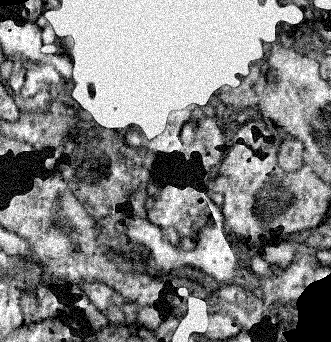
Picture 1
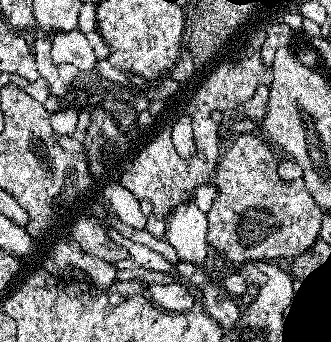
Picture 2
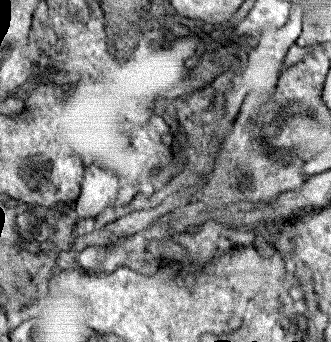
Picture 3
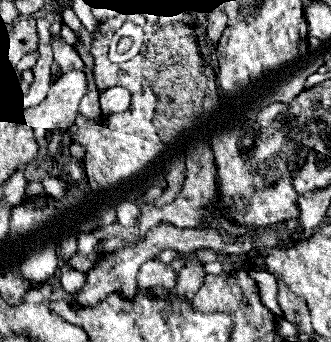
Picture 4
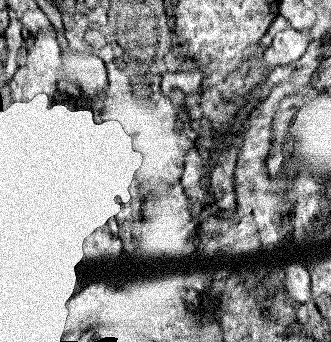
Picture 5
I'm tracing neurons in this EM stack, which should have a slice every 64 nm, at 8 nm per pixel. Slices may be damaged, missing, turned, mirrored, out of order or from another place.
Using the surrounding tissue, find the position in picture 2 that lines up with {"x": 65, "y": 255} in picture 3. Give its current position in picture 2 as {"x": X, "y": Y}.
{"x": 208, "y": 302}

